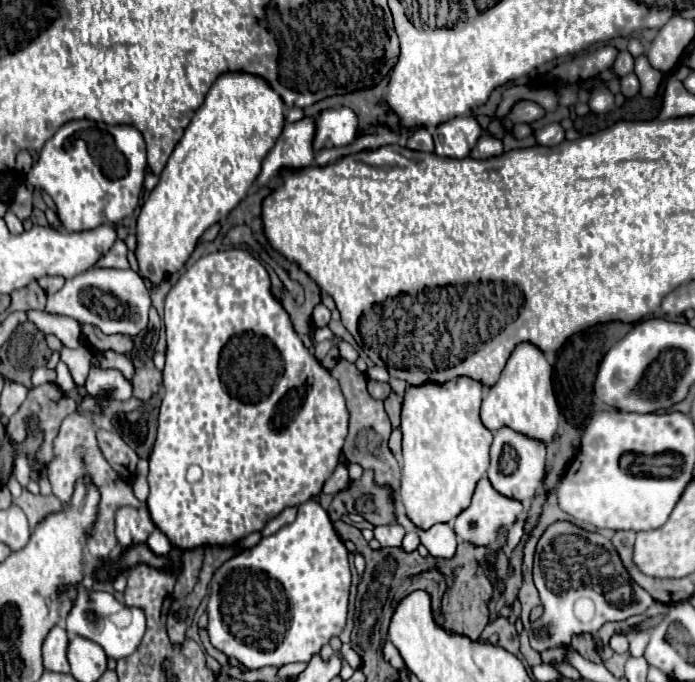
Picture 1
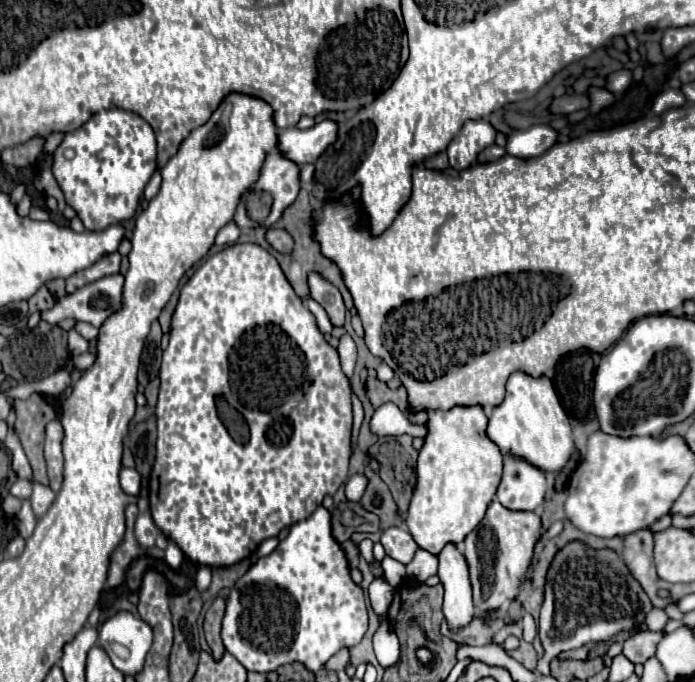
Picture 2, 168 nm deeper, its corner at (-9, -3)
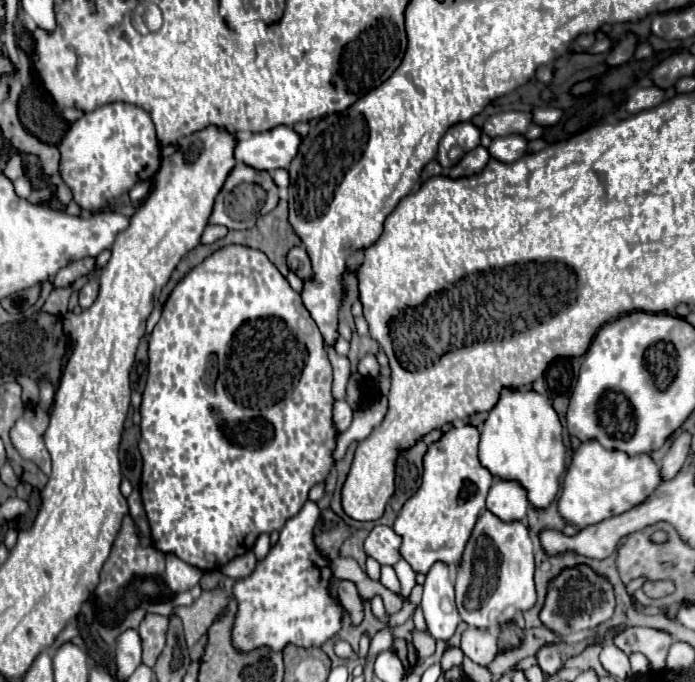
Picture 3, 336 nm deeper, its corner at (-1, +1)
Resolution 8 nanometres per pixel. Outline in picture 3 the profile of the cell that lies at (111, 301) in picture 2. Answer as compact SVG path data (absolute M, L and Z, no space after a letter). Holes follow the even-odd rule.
M90 279L82 289L80 289L80 307L88 309L98 297L98 281Z

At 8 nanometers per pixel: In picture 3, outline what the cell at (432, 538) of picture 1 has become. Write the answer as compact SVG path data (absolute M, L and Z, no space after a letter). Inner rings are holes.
M432 565L426 575L420 605L428 623L428 633L434 639L450 639L456 633L460 615L454 603L454 581L448 565Z

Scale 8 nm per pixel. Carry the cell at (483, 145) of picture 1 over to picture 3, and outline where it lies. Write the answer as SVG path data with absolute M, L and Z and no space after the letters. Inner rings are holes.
M478 145L470 153L466 153L466 157L462 157L462 161L458 161L458 165L454 165L448 175L458 179L458 177L470 177L474 173L480 173L486 167L488 159L490 159L488 151L482 145Z

